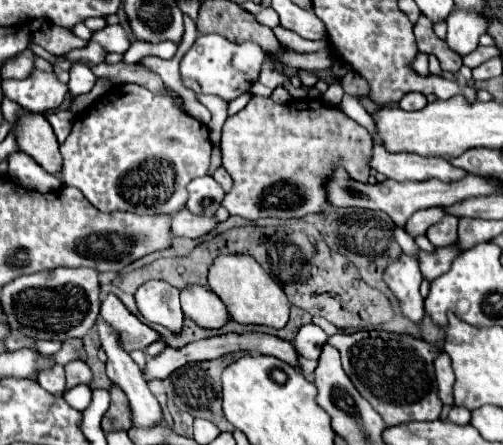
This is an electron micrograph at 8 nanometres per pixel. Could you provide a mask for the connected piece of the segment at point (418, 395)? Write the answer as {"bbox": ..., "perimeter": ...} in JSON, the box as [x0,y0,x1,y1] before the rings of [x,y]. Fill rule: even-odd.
{"bbox":[327,330,443,426],"perimeter":[[[365,330],[335,334],[327,340],[341,354],[343,370],[359,394],[381,414],[385,424],[395,426],[409,420],[437,420],[443,408],[439,398],[433,360],[439,348],[409,334]]]}

